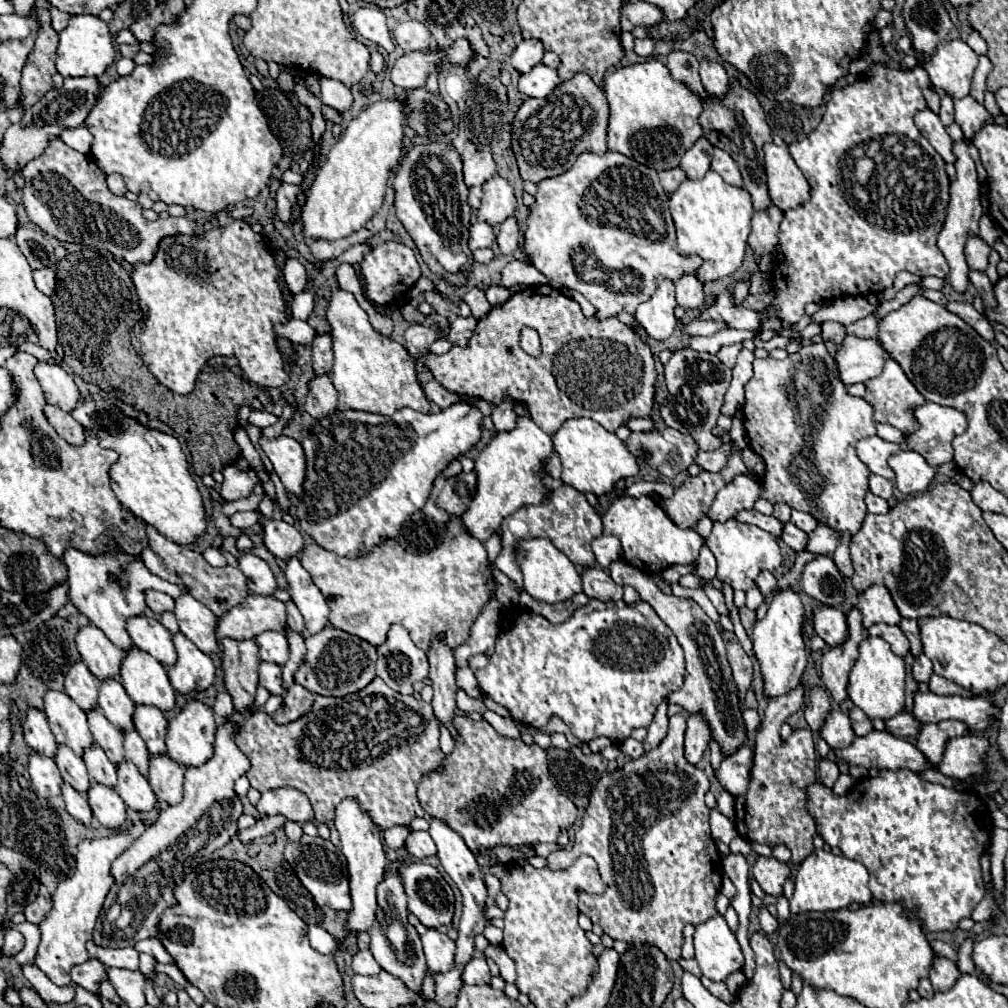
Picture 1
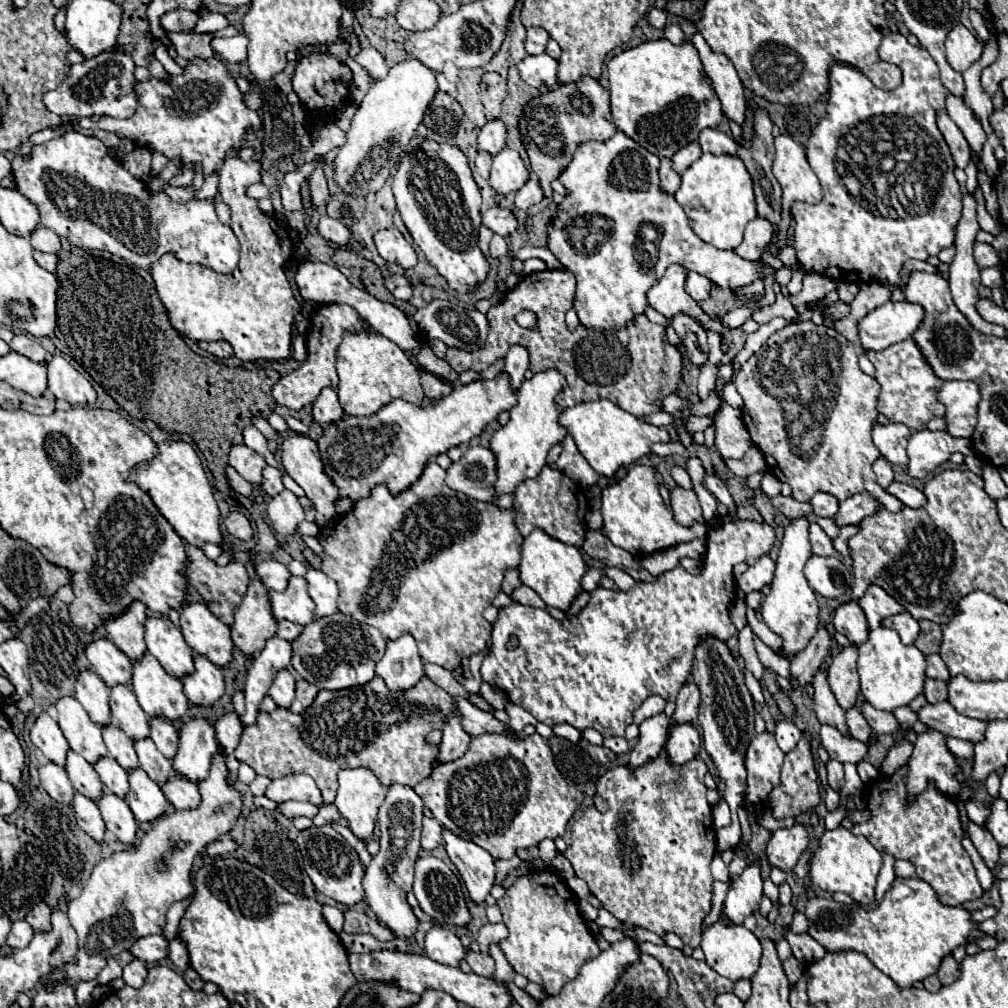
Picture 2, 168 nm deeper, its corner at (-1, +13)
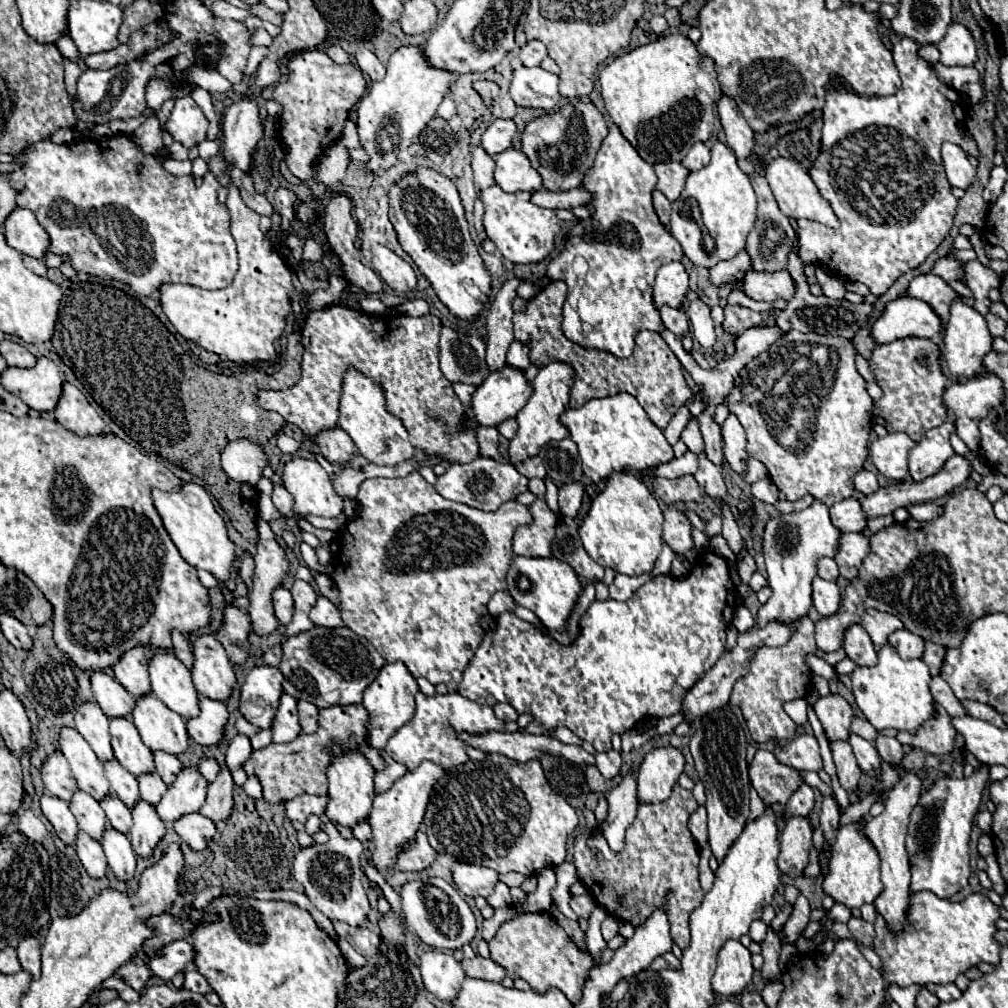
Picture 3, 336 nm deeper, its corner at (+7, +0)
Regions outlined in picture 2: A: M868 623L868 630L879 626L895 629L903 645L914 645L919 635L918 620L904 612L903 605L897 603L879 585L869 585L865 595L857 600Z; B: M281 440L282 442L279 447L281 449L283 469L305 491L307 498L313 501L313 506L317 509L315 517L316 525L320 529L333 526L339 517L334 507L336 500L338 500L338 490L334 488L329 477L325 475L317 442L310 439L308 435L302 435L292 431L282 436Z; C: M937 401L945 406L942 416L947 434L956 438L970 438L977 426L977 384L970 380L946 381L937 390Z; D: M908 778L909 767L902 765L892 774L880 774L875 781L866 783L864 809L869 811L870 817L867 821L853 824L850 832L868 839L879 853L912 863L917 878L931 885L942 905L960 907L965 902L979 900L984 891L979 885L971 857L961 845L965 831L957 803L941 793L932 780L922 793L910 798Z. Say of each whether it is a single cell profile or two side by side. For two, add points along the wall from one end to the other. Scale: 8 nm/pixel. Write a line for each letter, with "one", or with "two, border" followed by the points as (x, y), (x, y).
A: two, border (903, 612), (886, 616), (881, 621), (882, 625)
B: one
C: one
D: one

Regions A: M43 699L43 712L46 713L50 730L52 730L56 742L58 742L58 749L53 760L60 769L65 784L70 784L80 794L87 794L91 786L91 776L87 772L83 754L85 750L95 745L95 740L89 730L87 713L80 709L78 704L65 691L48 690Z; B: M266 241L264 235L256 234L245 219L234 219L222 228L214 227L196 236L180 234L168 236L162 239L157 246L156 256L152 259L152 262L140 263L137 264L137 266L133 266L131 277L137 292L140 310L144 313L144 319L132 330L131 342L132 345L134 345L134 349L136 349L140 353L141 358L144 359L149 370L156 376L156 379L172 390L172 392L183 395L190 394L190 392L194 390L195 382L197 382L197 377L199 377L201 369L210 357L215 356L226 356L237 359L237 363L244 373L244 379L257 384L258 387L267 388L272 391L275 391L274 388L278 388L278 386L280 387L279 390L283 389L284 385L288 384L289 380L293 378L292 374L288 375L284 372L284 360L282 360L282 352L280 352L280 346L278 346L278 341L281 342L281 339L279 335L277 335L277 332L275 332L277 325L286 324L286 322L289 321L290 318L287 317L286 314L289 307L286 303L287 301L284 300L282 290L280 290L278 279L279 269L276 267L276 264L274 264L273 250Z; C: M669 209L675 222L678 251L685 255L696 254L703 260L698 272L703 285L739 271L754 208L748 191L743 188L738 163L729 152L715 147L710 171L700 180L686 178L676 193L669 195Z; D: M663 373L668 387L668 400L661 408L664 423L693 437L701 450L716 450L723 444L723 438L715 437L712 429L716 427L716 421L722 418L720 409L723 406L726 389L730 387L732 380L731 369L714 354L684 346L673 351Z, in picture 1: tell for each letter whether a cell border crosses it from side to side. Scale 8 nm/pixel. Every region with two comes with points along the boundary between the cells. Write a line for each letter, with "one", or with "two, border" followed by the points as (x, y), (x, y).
A: two, border (58, 745), (67, 745), (78, 756), (82, 757)
B: one
C: two, border (710, 169), (713, 169), (725, 181), (742, 187)
D: one

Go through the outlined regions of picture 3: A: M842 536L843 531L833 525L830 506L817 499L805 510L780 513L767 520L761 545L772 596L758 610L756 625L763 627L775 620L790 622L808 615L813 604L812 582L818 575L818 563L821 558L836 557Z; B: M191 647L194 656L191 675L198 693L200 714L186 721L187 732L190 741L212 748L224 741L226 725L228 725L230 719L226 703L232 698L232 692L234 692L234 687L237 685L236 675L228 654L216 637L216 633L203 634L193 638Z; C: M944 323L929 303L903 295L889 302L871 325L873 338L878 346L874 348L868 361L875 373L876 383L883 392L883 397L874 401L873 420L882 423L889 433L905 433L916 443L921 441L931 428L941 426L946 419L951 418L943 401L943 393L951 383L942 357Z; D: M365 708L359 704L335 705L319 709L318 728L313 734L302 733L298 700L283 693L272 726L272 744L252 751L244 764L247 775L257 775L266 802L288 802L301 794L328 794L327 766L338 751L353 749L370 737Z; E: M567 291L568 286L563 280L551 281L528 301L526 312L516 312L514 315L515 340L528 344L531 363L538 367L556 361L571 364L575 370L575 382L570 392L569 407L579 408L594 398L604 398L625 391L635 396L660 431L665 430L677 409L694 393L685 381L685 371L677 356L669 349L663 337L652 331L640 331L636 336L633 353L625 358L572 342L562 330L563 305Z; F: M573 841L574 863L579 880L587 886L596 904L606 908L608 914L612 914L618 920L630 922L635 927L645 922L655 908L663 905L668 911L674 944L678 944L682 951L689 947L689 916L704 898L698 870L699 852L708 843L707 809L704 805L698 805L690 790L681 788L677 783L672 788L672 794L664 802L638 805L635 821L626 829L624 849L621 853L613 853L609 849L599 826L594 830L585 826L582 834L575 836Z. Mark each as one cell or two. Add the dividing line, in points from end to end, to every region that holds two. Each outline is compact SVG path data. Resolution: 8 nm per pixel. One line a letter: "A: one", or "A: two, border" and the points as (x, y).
A: one
B: two, border (198, 697), (209, 697), (225, 703)
C: two, border (941, 344), (928, 337), (909, 335), (878, 345)
D: two, border (302, 733), (284, 743), (272, 742)
E: one
F: two, border (698, 805), (689, 815), (686, 825), (692, 839), (700, 848)

